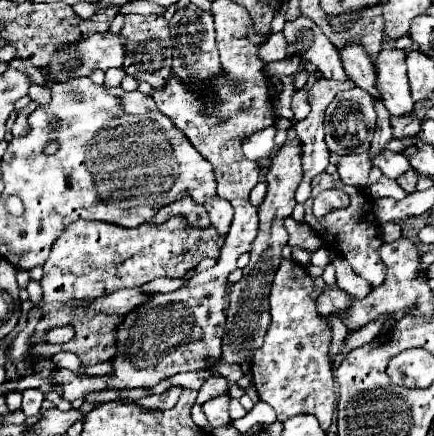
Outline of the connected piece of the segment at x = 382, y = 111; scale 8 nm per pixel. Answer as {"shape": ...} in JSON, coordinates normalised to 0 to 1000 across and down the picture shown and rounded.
{"shape":[[[866,229],[866,261],[871,261],[871,294],[862,303],[862,321],[853,335],[853,353],[871,358],[885,349],[889,330],[903,321],[903,289],[899,289],[899,257],[885,248],[880,234]]]}

